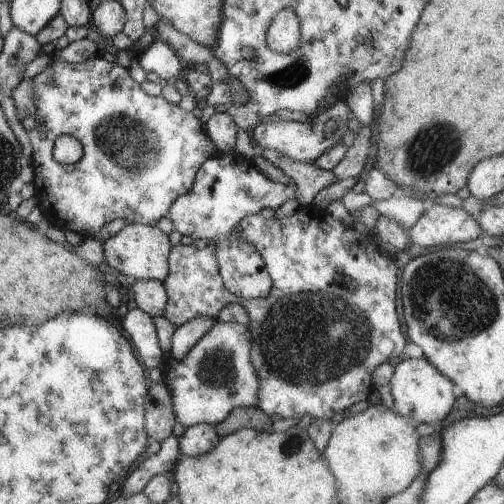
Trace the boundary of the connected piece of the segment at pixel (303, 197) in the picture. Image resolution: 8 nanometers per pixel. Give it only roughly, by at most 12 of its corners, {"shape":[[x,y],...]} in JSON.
{"shape":[[269,148],[258,151],[297,186],[302,207],[338,181],[332,171],[296,162]]}

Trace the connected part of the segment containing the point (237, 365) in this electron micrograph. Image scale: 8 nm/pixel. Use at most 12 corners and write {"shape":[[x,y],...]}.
{"shape":[[216,320],[164,382],[178,424],[259,408],[247,325]]}

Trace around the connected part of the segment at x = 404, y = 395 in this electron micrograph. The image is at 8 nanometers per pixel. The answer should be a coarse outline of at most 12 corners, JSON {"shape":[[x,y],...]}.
{"shape":[[403,357],[390,379],[394,411],[438,425],[454,383],[428,359]]}

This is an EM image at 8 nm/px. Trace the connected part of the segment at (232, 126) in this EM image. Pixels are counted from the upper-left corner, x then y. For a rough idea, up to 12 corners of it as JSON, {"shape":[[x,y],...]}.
{"shape":[[217,109],[204,127],[217,153],[234,153],[239,128]]}

